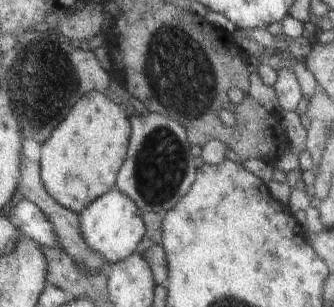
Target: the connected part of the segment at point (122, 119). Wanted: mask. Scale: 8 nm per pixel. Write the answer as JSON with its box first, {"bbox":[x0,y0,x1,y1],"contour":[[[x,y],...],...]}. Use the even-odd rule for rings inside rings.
{"bbox":[39,94,130,214],"contour":[[[84,94],[78,108],[68,112],[64,122],[56,126],[54,136],[50,134],[42,146],[39,171],[44,190],[66,210],[80,214],[96,198],[116,188],[118,170],[127,155],[130,128],[128,113],[112,102],[108,94]]]}

